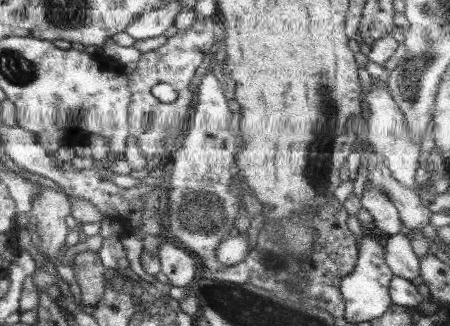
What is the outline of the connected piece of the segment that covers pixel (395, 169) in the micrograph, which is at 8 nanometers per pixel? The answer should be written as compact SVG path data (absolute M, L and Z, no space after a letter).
M372 82L371 84L370 92L367 92L365 97L362 96L362 100L366 101L370 113L366 123L366 145L371 147L372 155L384 158L385 166L401 186L417 192L418 189L414 187L413 174L418 168L421 147L420 145L415 145L413 140L409 139L408 133L405 131L403 112L397 107L387 88L378 87Z

